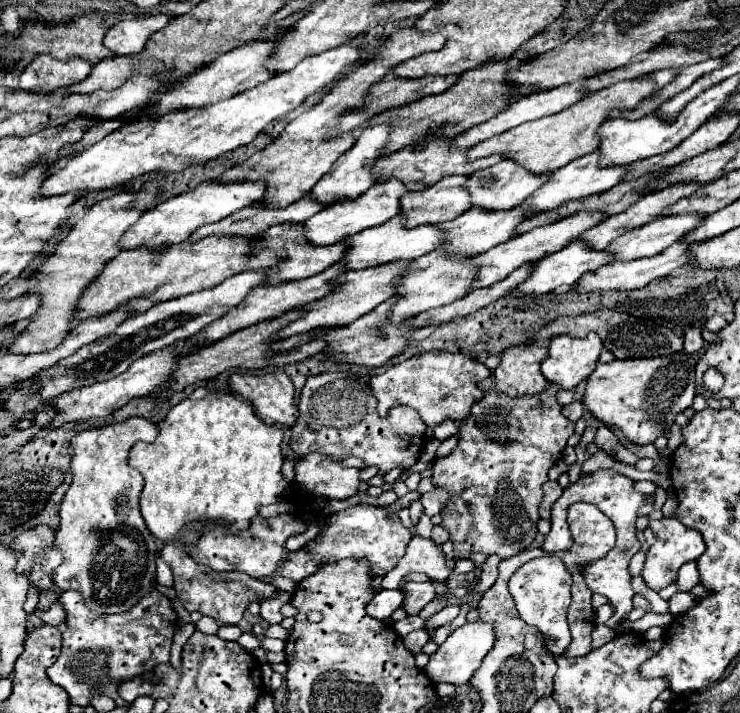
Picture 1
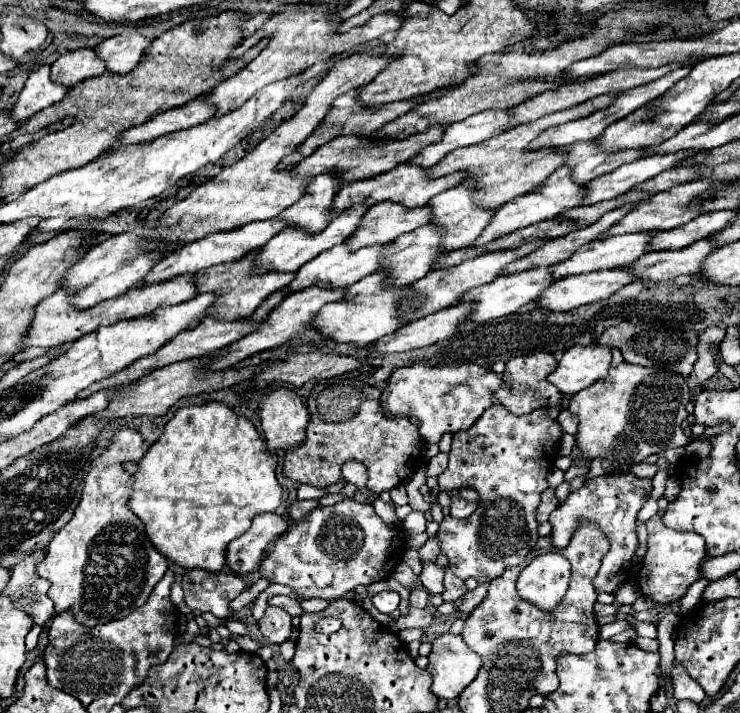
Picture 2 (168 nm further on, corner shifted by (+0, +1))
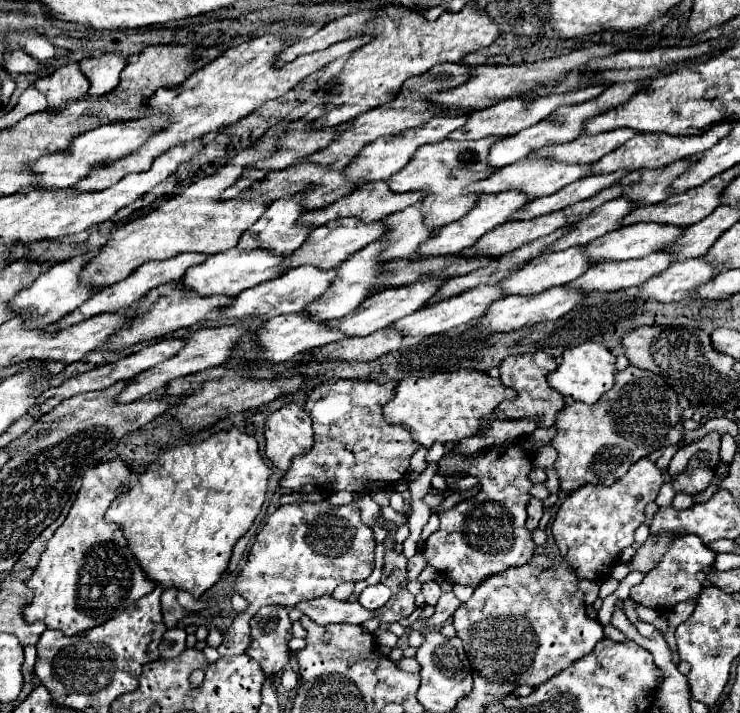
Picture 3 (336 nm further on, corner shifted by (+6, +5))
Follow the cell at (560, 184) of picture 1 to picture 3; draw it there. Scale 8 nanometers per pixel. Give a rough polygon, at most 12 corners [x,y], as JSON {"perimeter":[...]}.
{"perimeter":[[479,195],[459,221],[437,229],[411,257],[455,255],[503,225],[529,199]]}

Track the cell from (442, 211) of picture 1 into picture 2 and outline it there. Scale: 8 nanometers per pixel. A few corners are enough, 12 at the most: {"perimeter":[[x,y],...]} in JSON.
{"perimeter":[[431,205],[369,207],[347,243],[391,243],[433,219]]}

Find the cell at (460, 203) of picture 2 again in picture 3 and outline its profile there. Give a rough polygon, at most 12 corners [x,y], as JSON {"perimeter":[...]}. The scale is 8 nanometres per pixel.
{"perimeter":[[417,205],[389,215],[387,261],[409,259],[433,233]]}

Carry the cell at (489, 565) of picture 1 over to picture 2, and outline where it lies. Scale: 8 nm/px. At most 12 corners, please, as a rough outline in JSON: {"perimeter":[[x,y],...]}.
{"perimeter":[[491,581],[477,585],[457,599],[461,615],[471,613],[487,595]]}

